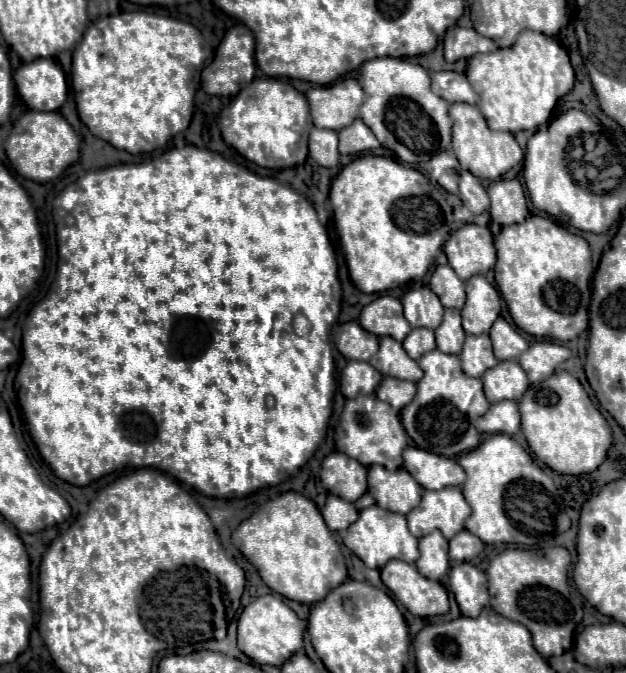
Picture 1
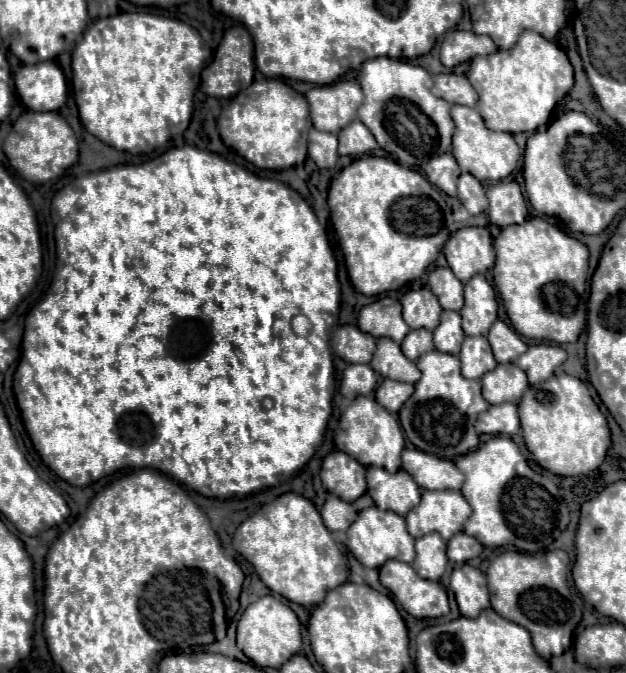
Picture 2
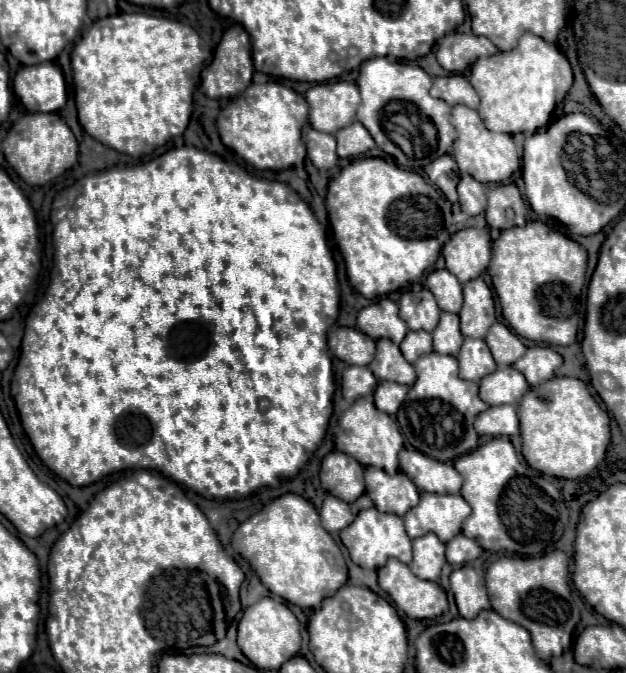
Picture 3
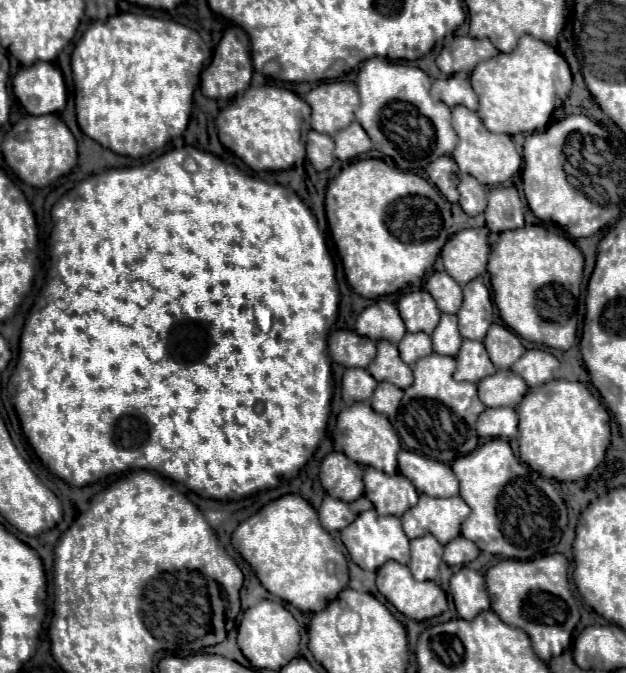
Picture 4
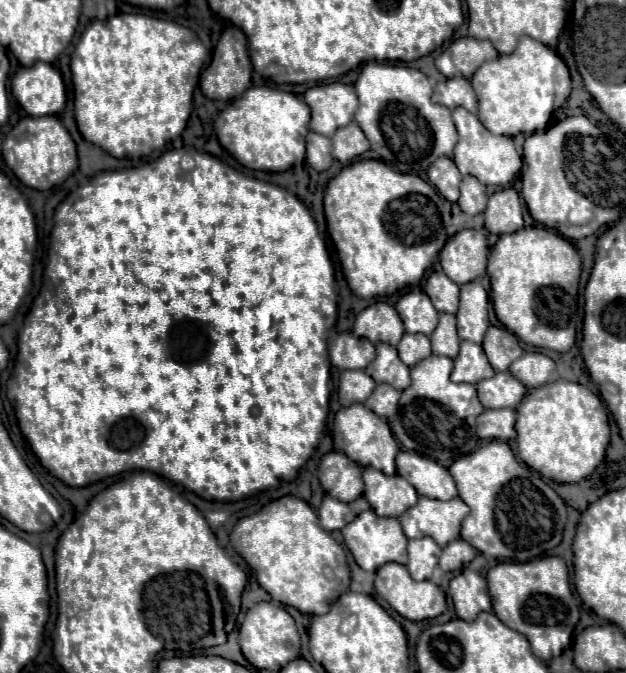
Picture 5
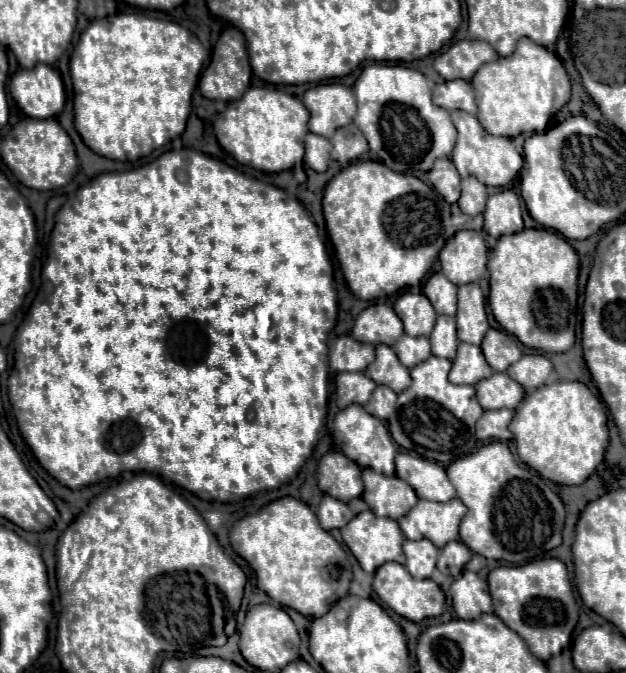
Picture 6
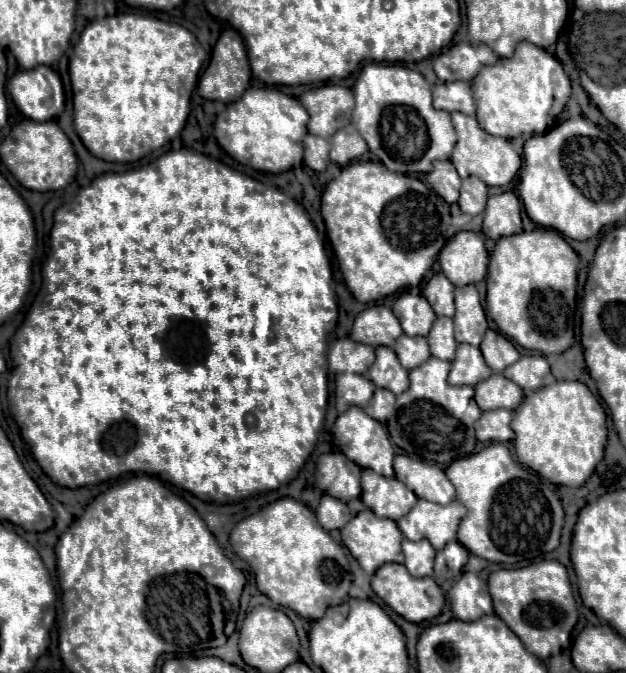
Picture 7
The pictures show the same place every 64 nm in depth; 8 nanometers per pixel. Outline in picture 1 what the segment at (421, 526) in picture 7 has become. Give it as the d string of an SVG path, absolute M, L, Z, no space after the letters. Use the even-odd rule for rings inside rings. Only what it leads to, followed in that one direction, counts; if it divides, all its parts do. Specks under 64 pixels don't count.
M460 488L426 490L422 494L420 506L416 506L408 516L408 528L416 538L440 530L446 540L456 532L464 530L464 520L470 516L470 506L462 496Z

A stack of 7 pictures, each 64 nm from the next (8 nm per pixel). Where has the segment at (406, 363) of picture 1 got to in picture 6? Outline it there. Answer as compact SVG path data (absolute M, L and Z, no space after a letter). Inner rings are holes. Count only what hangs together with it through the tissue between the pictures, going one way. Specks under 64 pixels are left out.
M386 344L376 346L376 360L366 368L364 374L372 378L376 384L392 388L396 394L400 394L410 384L408 368L400 364L396 352Z

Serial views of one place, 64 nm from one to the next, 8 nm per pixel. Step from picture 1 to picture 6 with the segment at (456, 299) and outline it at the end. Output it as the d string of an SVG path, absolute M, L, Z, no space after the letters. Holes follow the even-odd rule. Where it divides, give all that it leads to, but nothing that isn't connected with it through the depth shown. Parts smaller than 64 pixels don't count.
M442 272L430 276L430 280L424 284L424 294L432 302L434 310L438 314L456 314L456 290L458 286L452 284Z

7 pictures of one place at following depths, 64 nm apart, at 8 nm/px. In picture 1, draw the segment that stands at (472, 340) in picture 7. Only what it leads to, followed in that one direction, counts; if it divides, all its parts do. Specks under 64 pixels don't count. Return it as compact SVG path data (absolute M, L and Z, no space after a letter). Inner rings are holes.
M484 276L466 280L466 304L462 308L462 328L466 334L488 334L500 314L500 294Z

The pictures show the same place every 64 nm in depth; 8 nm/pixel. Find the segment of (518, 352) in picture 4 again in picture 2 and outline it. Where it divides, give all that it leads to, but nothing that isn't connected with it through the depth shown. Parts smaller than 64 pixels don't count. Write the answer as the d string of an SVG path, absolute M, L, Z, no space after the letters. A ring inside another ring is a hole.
M496 320L488 332L488 342L496 356L498 364L516 362L520 354L528 350L528 346L520 340L520 336L502 320Z

